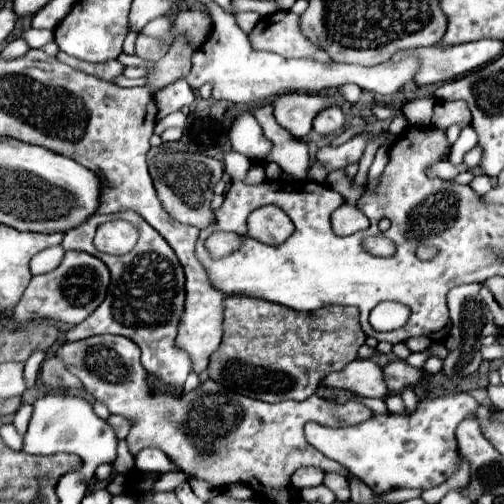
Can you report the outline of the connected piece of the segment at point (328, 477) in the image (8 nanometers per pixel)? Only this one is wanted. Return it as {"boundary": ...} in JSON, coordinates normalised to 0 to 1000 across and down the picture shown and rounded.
{"boundary":[[[645,937],[641,960],[665,976],[669,992],[692,996],[692,960],[688,960],[688,948],[685,944],[665,940],[665,937]]]}

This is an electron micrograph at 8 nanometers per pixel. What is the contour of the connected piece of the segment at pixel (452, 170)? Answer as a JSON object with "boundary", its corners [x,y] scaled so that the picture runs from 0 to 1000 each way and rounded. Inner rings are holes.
{"boundary":[[[887,317],[863,321],[855,329],[847,329],[847,349],[863,349],[863,353],[879,353],[879,357],[895,357],[899,349],[907,349],[911,341],[923,341],[927,329],[911,325],[911,329],[895,329]]]}

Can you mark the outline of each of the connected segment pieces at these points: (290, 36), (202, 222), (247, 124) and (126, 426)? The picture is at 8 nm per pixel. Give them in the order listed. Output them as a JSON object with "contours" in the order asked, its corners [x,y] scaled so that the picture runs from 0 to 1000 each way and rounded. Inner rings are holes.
{"contours":[[[[550,24],[522,32],[506,52],[494,79],[506,99],[546,99],[565,115],[625,115],[649,123],[653,111],[641,99],[629,99],[593,60],[589,28],[581,24]]],[[[323,282],[292,302],[292,325],[312,389],[339,433],[391,452],[407,452],[423,440],[423,417],[415,413],[415,401],[423,393],[427,365],[438,357],[442,321],[407,306],[375,302],[363,282]]],[[[478,226],[462,242],[452,274],[460,296],[500,317],[522,317],[538,298],[538,286],[526,278],[514,242],[498,226]]],[[[220,823],[216,841],[224,845],[224,853],[228,853],[234,873],[248,871],[252,861],[256,861],[256,853],[260,853],[260,833],[248,829],[248,825]]]]}

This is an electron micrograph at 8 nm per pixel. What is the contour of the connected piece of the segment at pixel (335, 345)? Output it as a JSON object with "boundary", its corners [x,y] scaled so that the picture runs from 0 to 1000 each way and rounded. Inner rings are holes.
{"boundary":[[[486,587],[450,591],[442,607],[442,679],[419,706],[415,750],[454,774],[466,774],[470,782],[526,798],[613,790],[625,782],[637,750],[645,750],[653,738],[673,738],[700,718],[712,687],[720,687],[728,675],[712,643],[712,615],[700,607],[649,607],[625,619],[589,619]]]}

